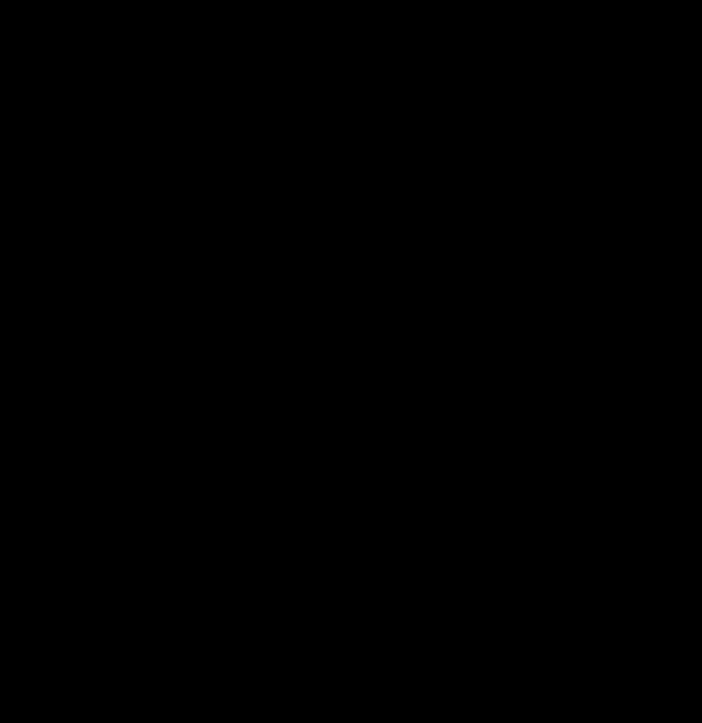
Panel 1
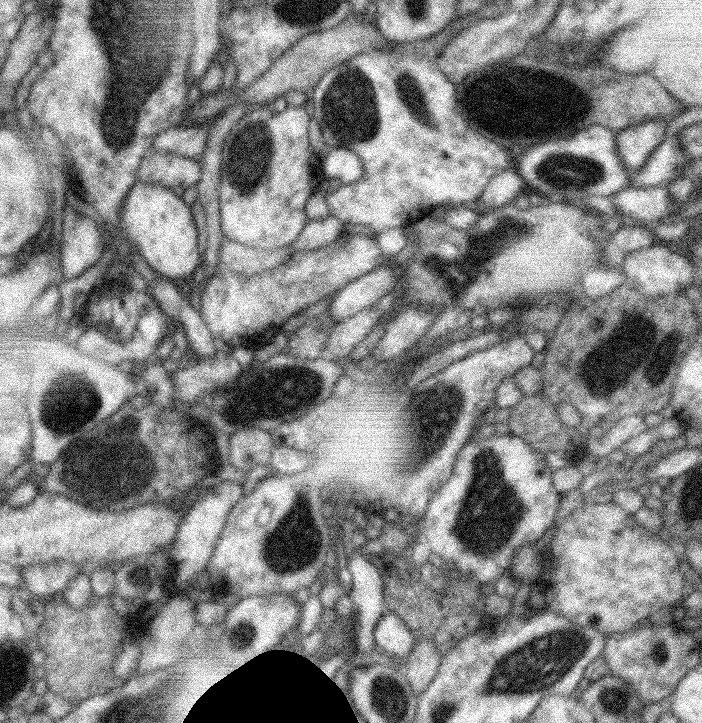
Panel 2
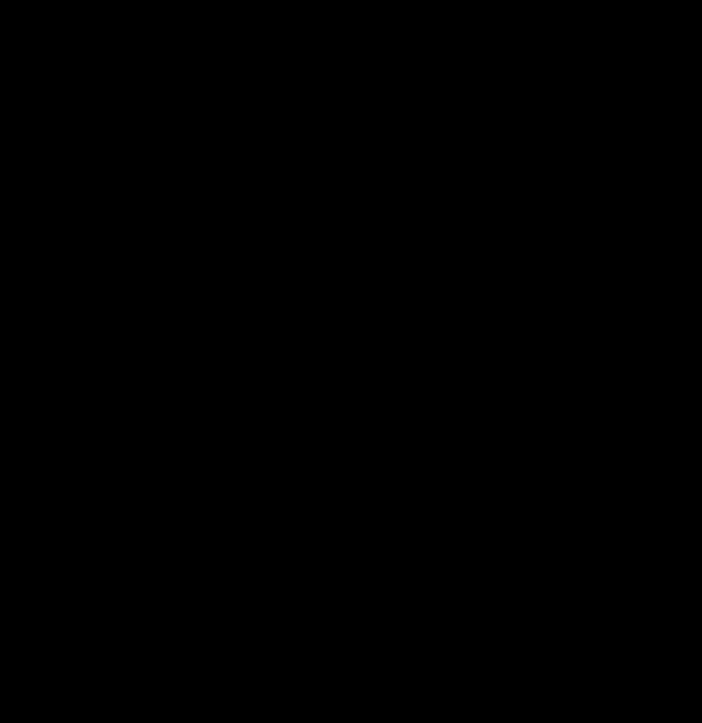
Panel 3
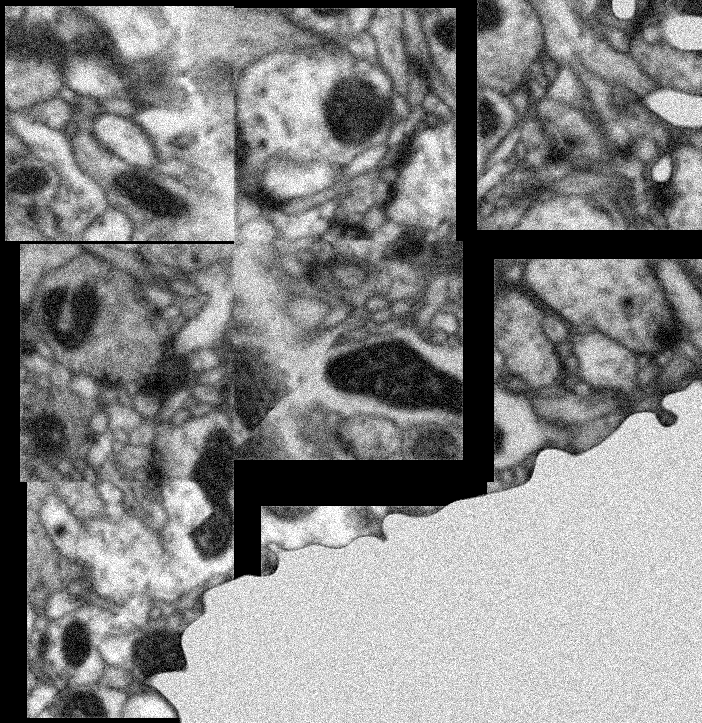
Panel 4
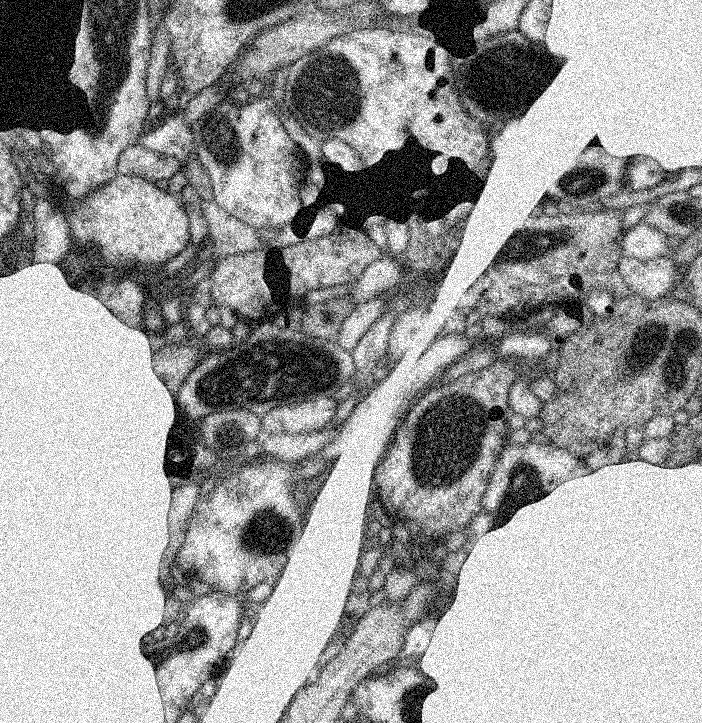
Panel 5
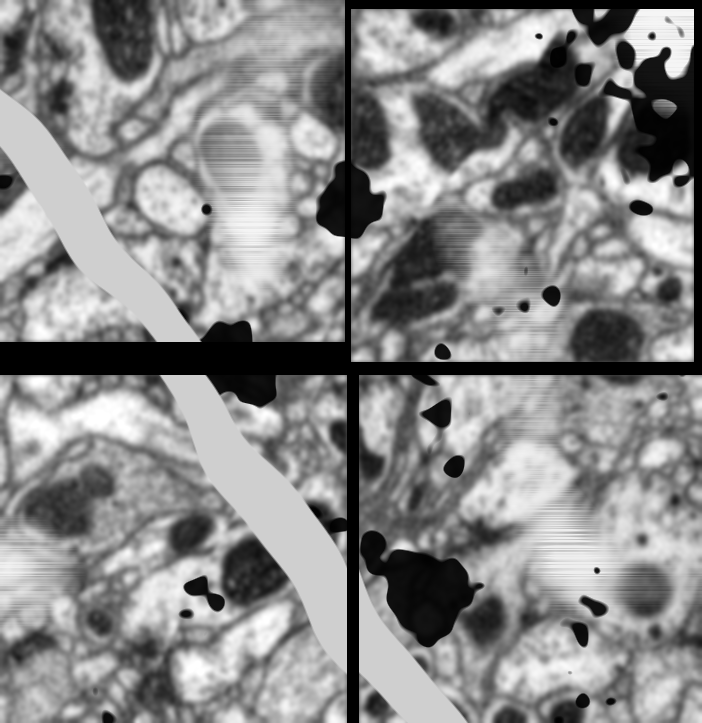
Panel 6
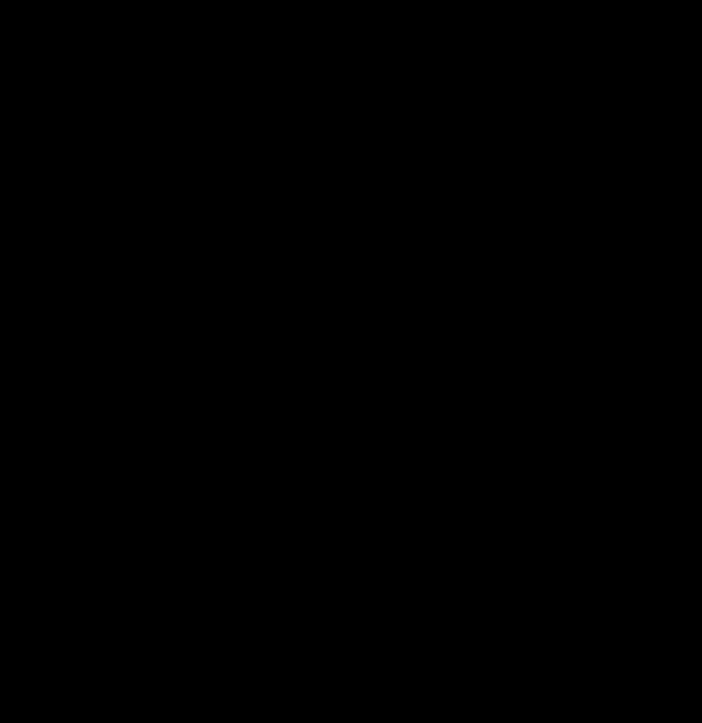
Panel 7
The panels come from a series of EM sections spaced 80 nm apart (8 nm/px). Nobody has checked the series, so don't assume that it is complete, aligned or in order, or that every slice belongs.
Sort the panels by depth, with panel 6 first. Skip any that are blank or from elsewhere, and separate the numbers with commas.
6, 2, 5, 4

